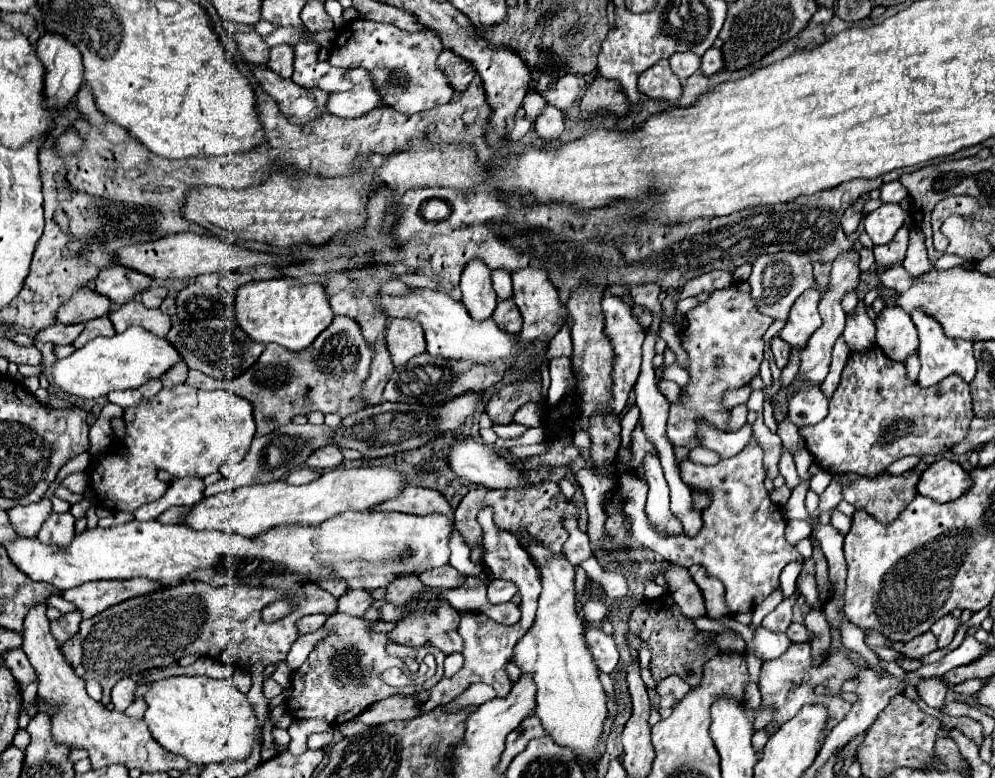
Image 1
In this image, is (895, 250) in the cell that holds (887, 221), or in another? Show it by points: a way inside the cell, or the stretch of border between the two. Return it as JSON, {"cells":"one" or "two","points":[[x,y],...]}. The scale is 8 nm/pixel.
{"cells":"two","points":[[875,245],[888,244],[895,237],[895,234],[899,231],[899,228],[904,227]]}

